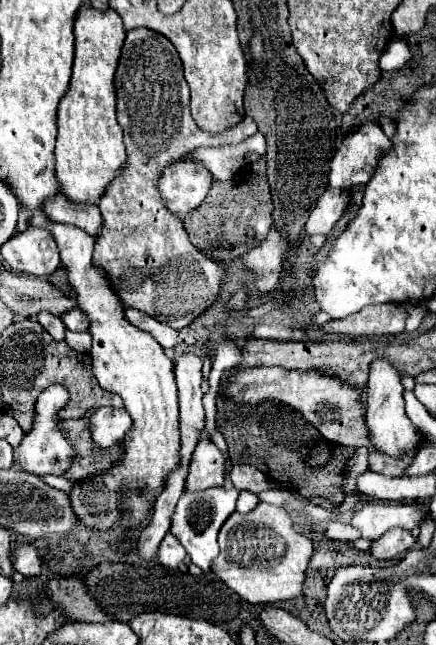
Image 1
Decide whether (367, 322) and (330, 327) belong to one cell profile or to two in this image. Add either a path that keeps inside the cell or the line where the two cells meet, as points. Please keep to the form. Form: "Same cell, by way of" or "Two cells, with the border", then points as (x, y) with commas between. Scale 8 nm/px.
Same cell, by way of (349, 326)

